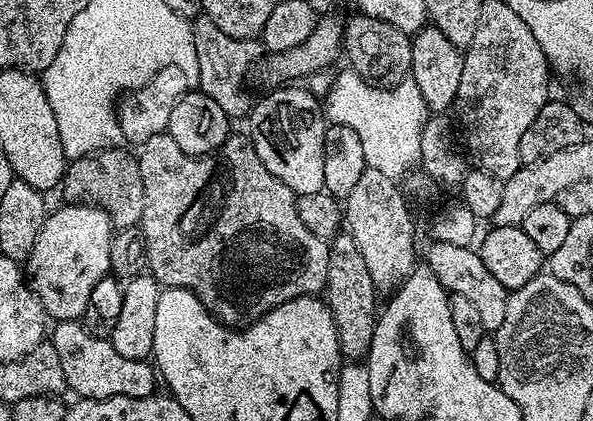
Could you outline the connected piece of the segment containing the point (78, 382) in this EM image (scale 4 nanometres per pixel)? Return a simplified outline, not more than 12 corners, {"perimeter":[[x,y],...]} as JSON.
{"perimeter":[[62,320],[51,343],[65,387],[87,400],[154,395],[149,360],[123,358],[84,323]]}

